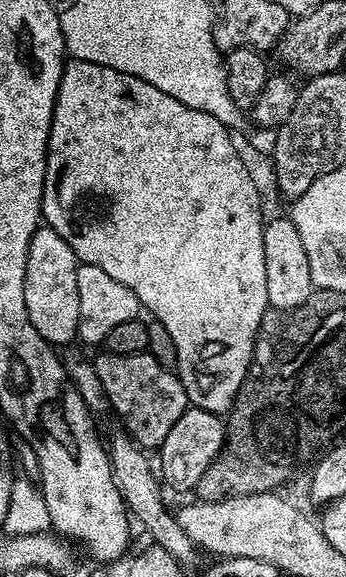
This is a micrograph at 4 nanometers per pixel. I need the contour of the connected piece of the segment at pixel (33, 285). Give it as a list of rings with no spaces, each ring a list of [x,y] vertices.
[[[40,227],[32,235],[24,275],[24,307],[28,307],[32,327],[36,327],[43,339],[55,347],[69,346],[78,336],[80,291],[76,291],[76,271],[79,264],[72,247],[68,247],[54,229]]]

